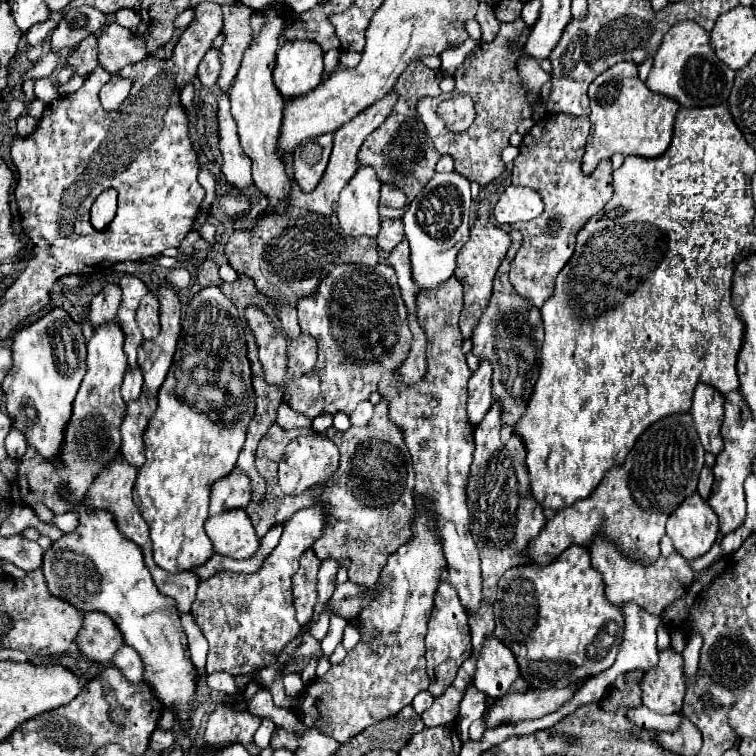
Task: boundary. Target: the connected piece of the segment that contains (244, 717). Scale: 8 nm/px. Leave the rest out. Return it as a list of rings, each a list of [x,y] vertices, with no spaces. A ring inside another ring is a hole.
[[[229,704],[217,706],[207,722],[205,730],[205,742],[211,746],[223,746],[223,744],[243,744],[249,752],[259,754],[259,750],[253,750],[253,734],[259,728],[261,718],[249,714],[249,712],[237,712],[231,710]]]

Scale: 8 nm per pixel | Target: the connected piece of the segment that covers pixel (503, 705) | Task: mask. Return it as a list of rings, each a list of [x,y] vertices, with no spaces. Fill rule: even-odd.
[[[573,684],[563,690],[529,690],[525,694],[505,694],[485,714],[485,726],[495,728],[507,722],[541,718],[563,706],[581,684]]]

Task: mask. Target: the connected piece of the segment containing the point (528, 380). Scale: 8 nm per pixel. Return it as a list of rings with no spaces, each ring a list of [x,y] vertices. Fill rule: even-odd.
[[[509,230],[511,248],[507,250],[505,260],[501,262],[495,280],[493,294],[489,306],[483,310],[475,330],[473,330],[473,354],[479,360],[489,360],[493,366],[493,402],[501,406],[501,422],[507,426],[515,426],[521,416],[525,416],[527,402],[531,398],[533,386],[539,378],[541,368],[541,344],[543,344],[543,318],[539,308],[535,308],[529,300],[521,298],[511,282],[509,282],[509,266],[515,258],[515,252],[521,244],[521,232]]]

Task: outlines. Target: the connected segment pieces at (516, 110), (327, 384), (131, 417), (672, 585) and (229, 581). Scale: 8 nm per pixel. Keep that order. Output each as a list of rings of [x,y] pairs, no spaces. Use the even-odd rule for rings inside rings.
[[[517,18],[515,22],[501,24],[495,42],[479,42],[477,48],[469,52],[465,62],[457,68],[457,84],[451,94],[467,94],[475,102],[475,122],[469,126],[469,130],[453,134],[443,124],[443,120],[439,120],[437,106],[451,94],[441,94],[437,98],[421,98],[417,104],[419,118],[425,124],[425,130],[433,140],[437,152],[453,156],[455,172],[459,172],[461,176],[465,174],[465,178],[477,182],[479,186],[489,184],[505,172],[505,164],[501,162],[501,150],[509,146],[509,136],[517,130],[517,124],[525,118],[531,118],[531,104],[539,102],[539,88],[551,78],[547,72],[541,70],[537,62],[525,58],[523,46],[527,36],[529,28],[521,18]],[[509,42],[517,42],[519,48],[509,50]]]
[[[339,264],[333,268],[321,286],[313,296],[299,300],[299,324],[305,334],[311,334],[317,340],[319,346],[319,358],[315,368],[297,380],[283,380],[283,372],[277,370],[277,364],[273,366],[273,358],[277,356],[271,352],[271,338],[267,338],[267,330],[263,330],[263,310],[259,306],[247,306],[245,308],[245,320],[251,328],[257,348],[259,348],[259,360],[265,370],[265,382],[273,382],[273,386],[279,386],[283,390],[283,402],[289,404],[295,412],[305,414],[309,418],[315,418],[319,414],[335,414],[345,412],[351,414],[355,406],[369,398],[371,392],[377,390],[379,376],[385,374],[385,370],[399,368],[411,350],[413,334],[407,326],[407,306],[401,298],[401,290],[397,284],[397,274],[387,264],[377,264],[375,268],[361,266],[361,264]]]
[[[141,394],[135,402],[129,402],[125,408],[125,418],[121,422],[121,456],[133,466],[145,462],[143,432],[157,408],[157,398]]]
[[[597,536],[587,544],[587,550],[591,554],[593,568],[597,572],[601,572],[601,576],[603,576],[605,594],[607,594],[609,602],[615,606],[621,606],[621,602],[633,600],[645,612],[659,616],[673,600],[681,598],[695,580],[695,572],[689,568],[687,560],[677,552],[673,552],[669,558],[659,556],[653,564],[643,564],[639,560],[625,556],[617,546],[613,546],[613,542],[609,542],[605,538],[597,538]]]
[[[323,506],[299,510],[283,524],[283,534],[277,548],[269,554],[269,558],[265,558],[263,566],[255,574],[223,570],[199,582],[191,614],[209,642],[205,666],[207,674],[223,670],[231,676],[245,676],[271,666],[277,662],[283,648],[301,632],[301,626],[295,620],[291,576],[299,566],[299,556],[313,546],[325,524],[327,520]]]

